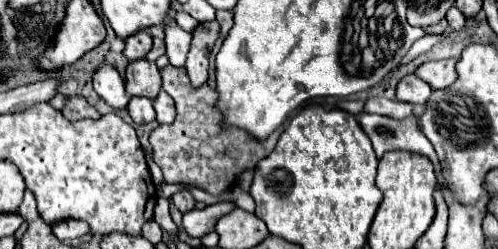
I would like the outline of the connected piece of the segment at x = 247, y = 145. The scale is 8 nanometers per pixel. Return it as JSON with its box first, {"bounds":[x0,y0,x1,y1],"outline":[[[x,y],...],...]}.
{"bounds":[150,64,286,194],"outline":[[[168,64],[162,70],[162,90],[174,98],[178,116],[172,124],[158,126],[150,134],[150,144],[152,144],[152,158],[160,166],[164,180],[168,184],[186,182],[210,194],[222,194],[234,184],[240,172],[256,168],[256,164],[274,150],[278,136],[286,128],[284,122],[266,140],[254,140],[240,128],[222,130],[222,116],[218,116],[218,108],[214,108],[218,100],[216,90],[212,90],[208,84],[194,88],[184,68],[174,68]]]}

